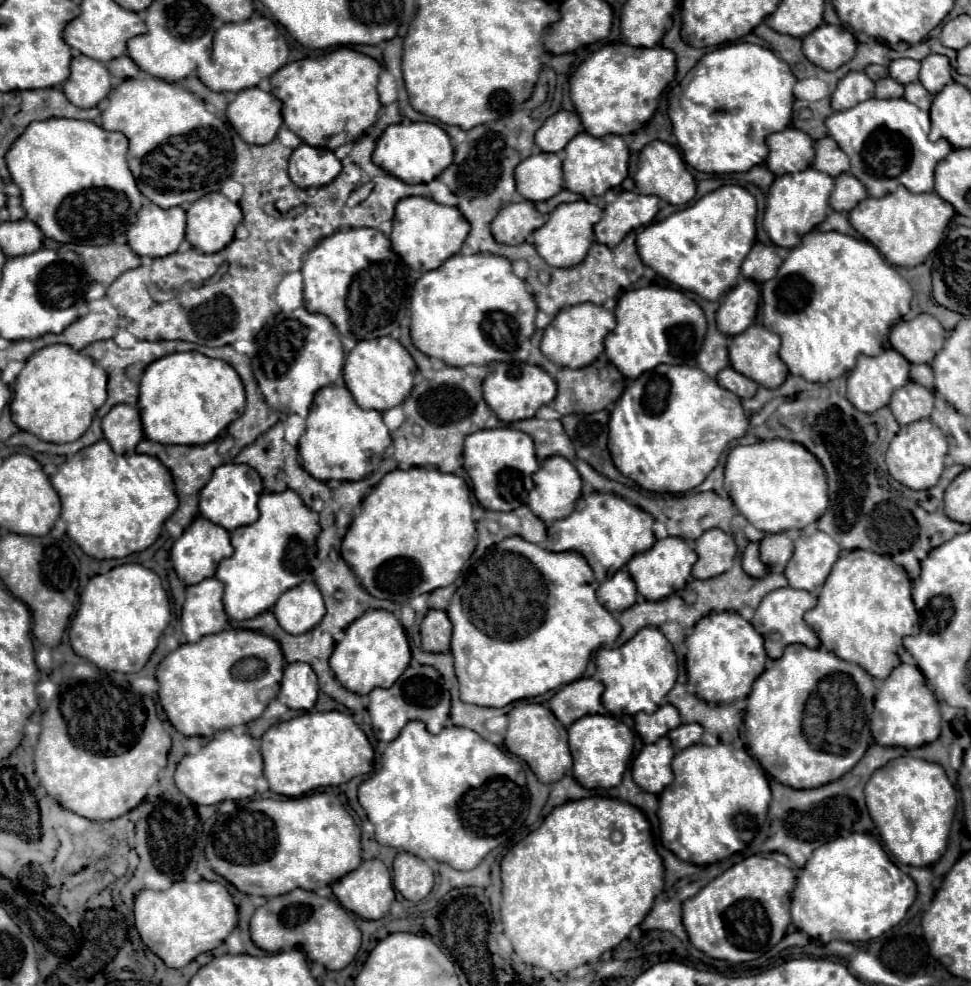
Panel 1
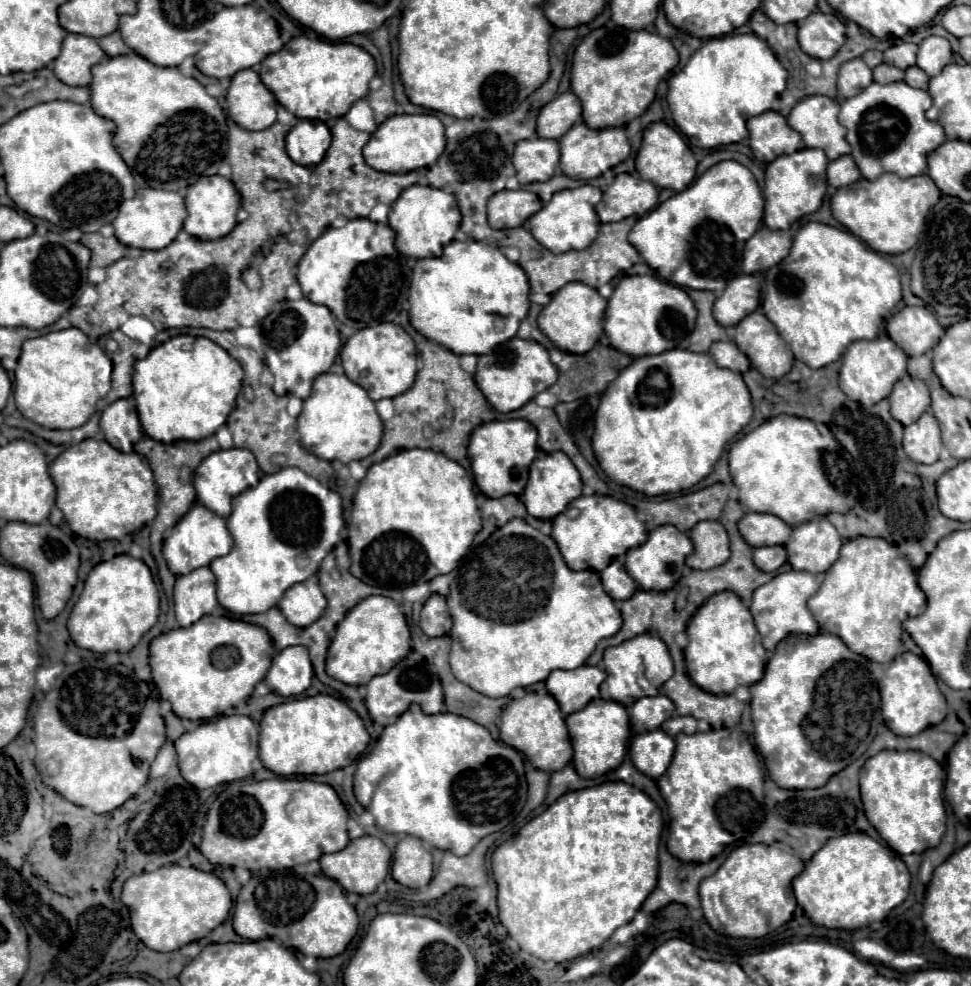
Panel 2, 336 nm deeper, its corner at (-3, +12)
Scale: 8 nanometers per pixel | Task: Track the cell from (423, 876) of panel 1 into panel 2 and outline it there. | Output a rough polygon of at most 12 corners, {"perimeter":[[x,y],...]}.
{"perimeter":[[406,835],[394,851],[392,877],[410,889],[430,883],[426,843]]}

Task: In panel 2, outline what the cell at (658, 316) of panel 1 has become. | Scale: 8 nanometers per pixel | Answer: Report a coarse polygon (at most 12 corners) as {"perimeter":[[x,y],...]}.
{"perimeter":[[622,277],[604,331],[630,357],[674,349],[698,311],[682,287]]}

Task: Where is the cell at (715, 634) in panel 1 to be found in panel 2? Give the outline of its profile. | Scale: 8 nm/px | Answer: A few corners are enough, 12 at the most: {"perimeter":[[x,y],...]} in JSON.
{"perimeter":[[712,595],[688,623],[688,677],[734,693],[764,675],[750,609]]}

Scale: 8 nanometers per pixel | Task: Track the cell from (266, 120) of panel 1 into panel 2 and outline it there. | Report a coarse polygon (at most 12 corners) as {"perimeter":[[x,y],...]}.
{"perimeter":[[254,69],[232,77],[226,103],[232,121],[262,131],[278,103]]}

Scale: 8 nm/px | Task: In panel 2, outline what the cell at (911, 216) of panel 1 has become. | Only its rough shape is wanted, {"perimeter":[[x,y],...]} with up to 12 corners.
{"perimeter":[[928,175],[838,189],[832,215],[870,249],[912,249],[940,199]]}

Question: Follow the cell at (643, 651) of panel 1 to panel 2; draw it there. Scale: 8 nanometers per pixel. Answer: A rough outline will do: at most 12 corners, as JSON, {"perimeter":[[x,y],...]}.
{"perimeter":[[656,633],[604,651],[600,697],[632,705],[672,677]]}

